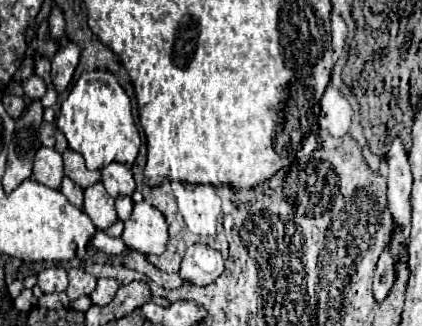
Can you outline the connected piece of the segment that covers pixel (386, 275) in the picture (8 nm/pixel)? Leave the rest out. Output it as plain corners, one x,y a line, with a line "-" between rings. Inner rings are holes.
387,248
379,256
379,262
373,272
373,296
377,304
381,304
387,298
387,294
393,288
393,282
395,282
395,258
391,254
391,248

